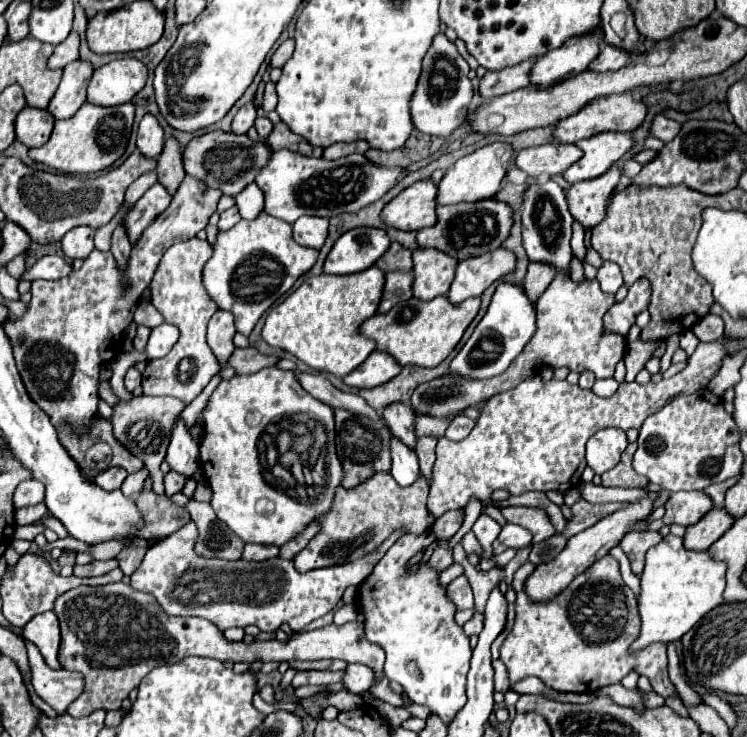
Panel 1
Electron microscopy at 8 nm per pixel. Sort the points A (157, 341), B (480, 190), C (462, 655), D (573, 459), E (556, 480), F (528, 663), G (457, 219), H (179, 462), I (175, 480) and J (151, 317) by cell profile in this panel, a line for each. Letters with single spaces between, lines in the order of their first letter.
A
B
C
D E
F
G
H
I
J

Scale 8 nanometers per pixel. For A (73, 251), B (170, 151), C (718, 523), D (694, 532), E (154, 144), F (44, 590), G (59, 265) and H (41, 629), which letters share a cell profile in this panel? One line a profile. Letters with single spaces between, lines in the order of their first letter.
A
B
C D
E
F
G
H

